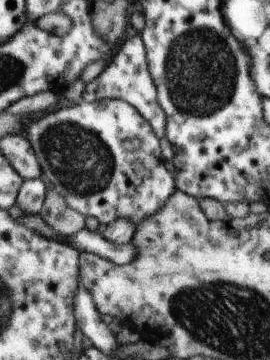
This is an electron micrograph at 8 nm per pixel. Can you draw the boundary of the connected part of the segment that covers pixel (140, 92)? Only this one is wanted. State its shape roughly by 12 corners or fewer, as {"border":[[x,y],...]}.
{"border":[[129,33],[82,100],[128,101],[160,140],[158,104],[139,33]]}

